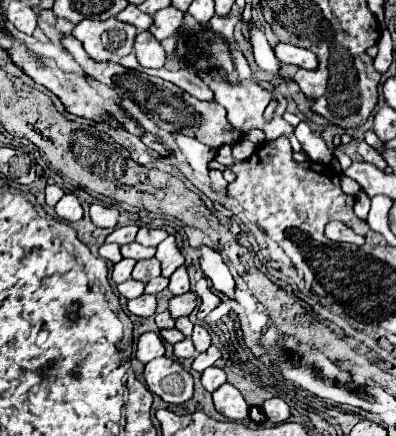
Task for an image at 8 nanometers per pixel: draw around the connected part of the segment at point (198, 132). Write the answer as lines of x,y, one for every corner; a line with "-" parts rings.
63,34
61,36
61,44
65,46
65,50
75,58
75,62
83,68
85,76
95,78
107,86
111,86
121,98
129,98
131,102
135,102
141,112
145,112
147,118
151,118
151,122
155,122
159,128
167,130
167,132
183,132
185,136
197,138
199,142
211,146
211,148
221,148
223,144
237,144
241,140
241,132
235,130
229,120
227,120
227,112
223,106
219,106
213,100
197,100
191,94
183,92
181,88
177,88
171,82
165,82
161,78
153,78
147,76
143,72
137,70
127,70
121,64
115,62
95,62
93,58
89,58
89,54
83,50
83,44
73,38
71,34

